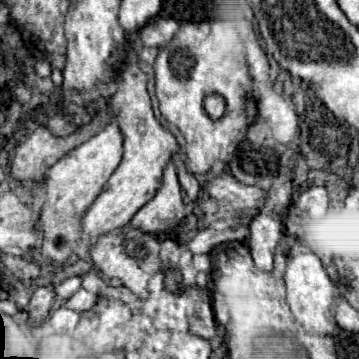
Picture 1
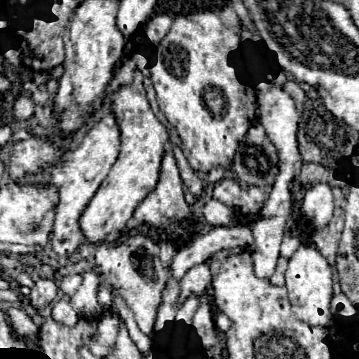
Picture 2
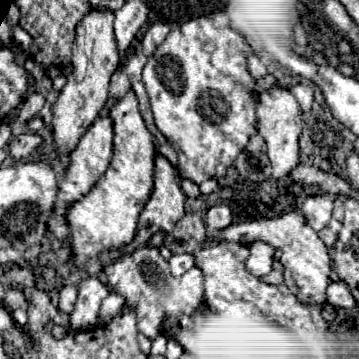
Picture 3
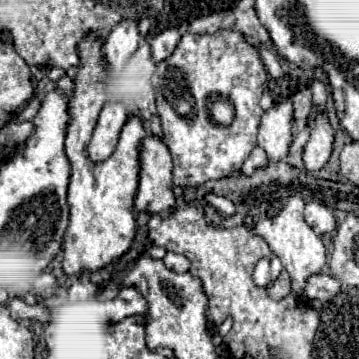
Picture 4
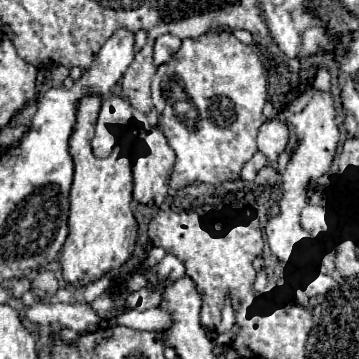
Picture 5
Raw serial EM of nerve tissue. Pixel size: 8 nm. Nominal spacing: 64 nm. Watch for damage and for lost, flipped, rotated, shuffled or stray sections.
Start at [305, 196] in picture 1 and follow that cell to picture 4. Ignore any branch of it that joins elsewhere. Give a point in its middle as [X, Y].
[320, 219]

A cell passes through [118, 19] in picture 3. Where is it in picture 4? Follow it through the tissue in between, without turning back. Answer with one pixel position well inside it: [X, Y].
[124, 39]

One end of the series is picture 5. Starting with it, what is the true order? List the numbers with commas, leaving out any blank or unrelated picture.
5, 4, 3, 2, 1

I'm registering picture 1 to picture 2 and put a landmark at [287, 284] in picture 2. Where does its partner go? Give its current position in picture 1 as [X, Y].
[285, 283]

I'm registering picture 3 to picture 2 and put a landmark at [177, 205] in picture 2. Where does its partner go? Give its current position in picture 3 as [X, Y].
[178, 212]

